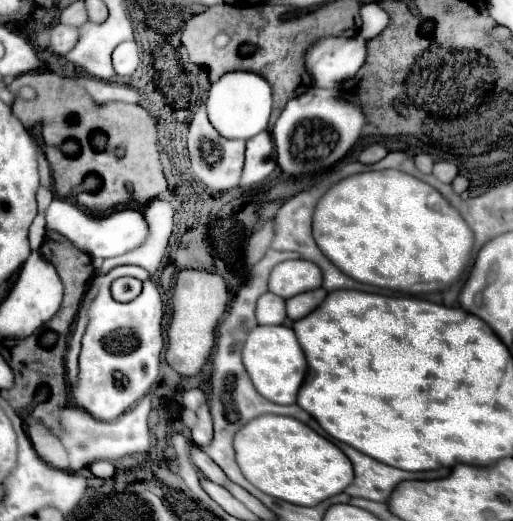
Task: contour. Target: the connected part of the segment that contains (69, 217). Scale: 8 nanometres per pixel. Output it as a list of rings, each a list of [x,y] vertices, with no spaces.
[[[58,196],[52,200],[52,204],[46,210],[46,228],[68,238],[78,250],[102,260],[120,256],[124,252],[138,248],[140,244],[144,244],[144,240],[148,236],[148,224],[140,210],[128,208],[128,210],[120,210],[120,212],[114,212],[104,218],[92,218],[92,216],[84,214],[82,210],[78,210],[72,202],[58,198]]]

